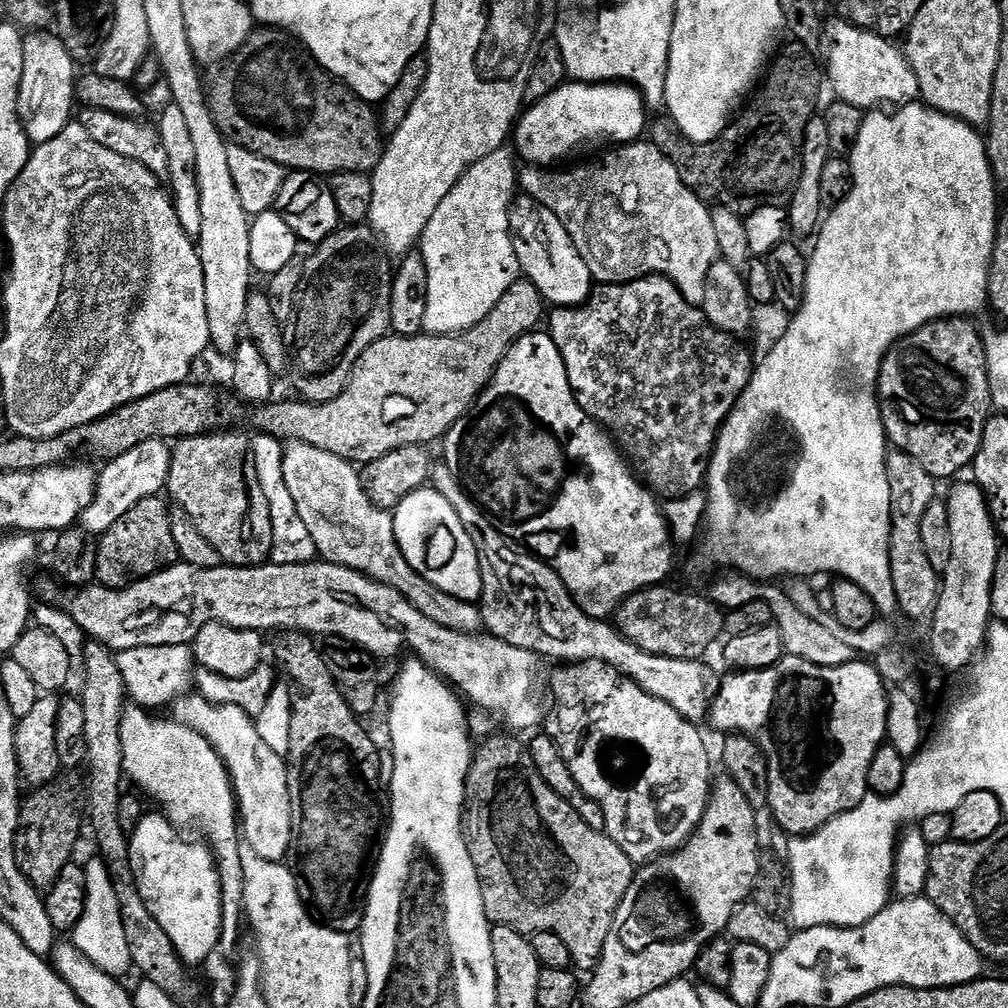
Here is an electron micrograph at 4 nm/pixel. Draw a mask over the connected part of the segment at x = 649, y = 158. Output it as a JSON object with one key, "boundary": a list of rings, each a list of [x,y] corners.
{"boundary":[[[655,143],[622,144],[605,151],[601,156],[604,156],[601,160],[592,160],[589,164],[578,165],[577,168],[564,168],[568,166],[525,167],[518,176],[519,187],[527,195],[533,196],[543,208],[549,208],[554,210],[554,214],[558,214],[558,222],[566,226],[578,254],[612,252],[610,250],[610,204],[612,200],[616,200],[616,206],[624,206],[622,204],[622,198],[624,198],[628,202],[626,204],[628,214],[636,214],[632,218],[642,220],[648,226],[646,228],[648,264],[652,268],[660,268],[660,270],[664,268],[664,277],[674,281],[676,289],[687,298],[688,303],[703,305],[706,294],[706,274],[710,274],[710,266],[720,256],[709,205],[687,188],[682,178],[679,177],[678,170],[674,168],[674,164],[662,154],[662,150],[656,148]]]}

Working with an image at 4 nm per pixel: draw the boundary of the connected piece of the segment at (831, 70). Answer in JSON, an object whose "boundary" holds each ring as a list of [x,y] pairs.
{"boundary":[[[837,18],[825,23],[822,40],[826,48],[828,44],[826,80],[832,83],[839,99],[872,110],[877,106],[903,106],[913,103],[919,97],[918,78],[903,51],[897,45],[895,48],[891,39],[876,36],[843,18]]]}

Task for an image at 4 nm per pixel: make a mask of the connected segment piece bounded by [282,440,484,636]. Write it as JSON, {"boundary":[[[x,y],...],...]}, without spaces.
{"boundary":[[[294,440],[284,449],[282,478],[286,478],[286,490],[290,490],[290,498],[294,498],[298,506],[298,518],[306,522],[310,538],[314,538],[319,559],[346,566],[398,590],[414,610],[426,614],[426,618],[438,622],[438,626],[446,626],[446,630],[471,636],[484,628],[480,609],[473,601],[459,600],[438,590],[406,562],[394,534],[393,513],[370,502],[357,465],[338,458],[338,454],[326,454],[326,450],[318,450],[318,446]]]}

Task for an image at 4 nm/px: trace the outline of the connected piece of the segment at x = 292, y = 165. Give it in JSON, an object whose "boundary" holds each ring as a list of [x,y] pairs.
{"boundary":[[[257,27],[235,57],[220,66],[212,84],[210,80],[206,88],[208,109],[229,145],[240,144],[270,162],[281,164],[286,170],[310,172],[321,178],[331,177],[333,172],[371,173],[378,166],[386,140],[377,109],[319,67],[308,49],[287,32]]]}

